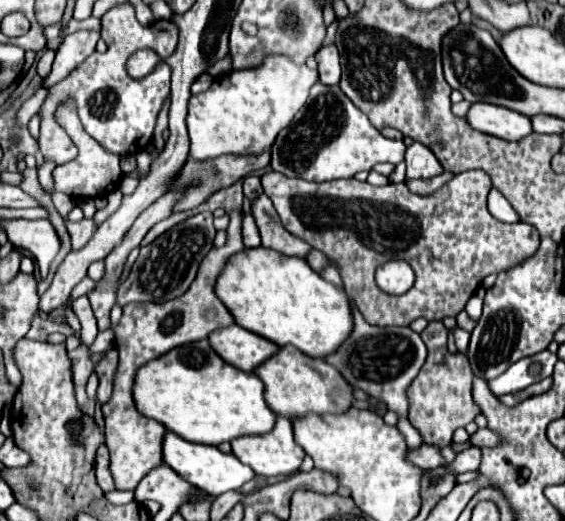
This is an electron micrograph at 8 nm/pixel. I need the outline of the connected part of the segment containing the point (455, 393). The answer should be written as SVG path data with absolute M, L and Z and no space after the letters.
M429 322L429 326L423 330L421 336L423 342L427 344L429 356L419 376L409 386L409 422L417 430L421 430L425 444L435 444L443 448L451 444L453 432L473 422L481 410L471 396L473 372L469 360L465 354L451 354L447 350L445 342L449 338L449 330L443 326L443 322Z

